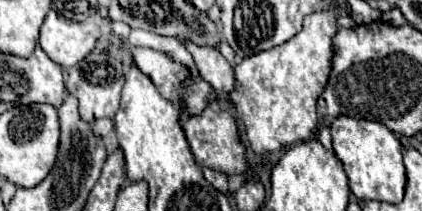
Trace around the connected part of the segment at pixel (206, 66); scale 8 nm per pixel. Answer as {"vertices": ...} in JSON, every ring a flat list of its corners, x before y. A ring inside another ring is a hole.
{"vertices":[[181,39,181,43,193,55,197,69,205,81,209,81,217,91,235,91,235,67,219,53,219,49,199,47,195,43,187,43,187,39]]}

